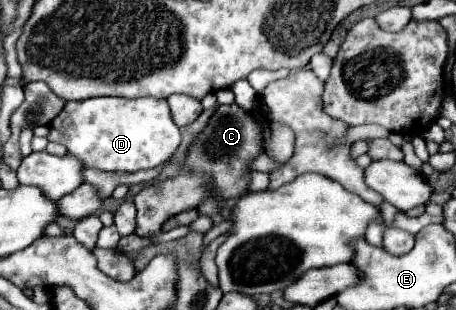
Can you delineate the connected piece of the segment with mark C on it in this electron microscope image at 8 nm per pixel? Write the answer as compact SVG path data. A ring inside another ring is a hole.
M218 105L216 113L212 115L208 127L202 131L198 141L190 147L186 157L186 173L166 179L160 183L154 183L140 191L134 197L134 205L138 209L136 217L136 235L150 237L160 233L160 227L166 219L174 217L176 213L196 209L202 203L202 197L206 195L206 187L214 189L216 195L222 199L240 197L248 191L248 165L250 161L260 153L262 149L262 137L258 135L256 123L248 111L232 105ZM182 209L182 211L176 211Z

